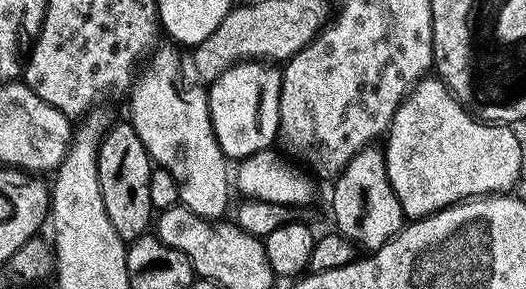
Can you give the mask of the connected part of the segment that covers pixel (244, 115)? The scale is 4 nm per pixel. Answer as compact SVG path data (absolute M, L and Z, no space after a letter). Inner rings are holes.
M271 62L234 64L229 70L222 72L216 80L210 81L207 93L209 114L217 142L226 154L228 161L238 162L246 156L266 152L276 143L279 135L279 99L281 98L282 85L283 73Z

